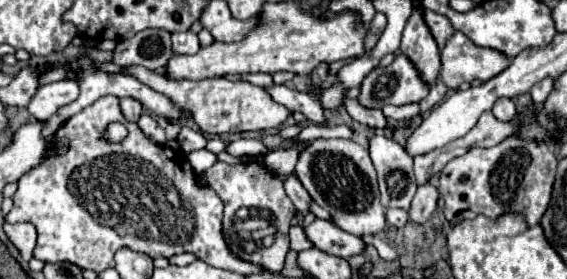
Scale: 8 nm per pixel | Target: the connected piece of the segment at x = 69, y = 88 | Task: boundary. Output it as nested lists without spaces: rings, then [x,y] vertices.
[[[60,80],[46,86],[40,86],[34,98],[28,104],[28,110],[38,120],[50,118],[58,108],[70,104],[78,98],[78,86],[74,80]]]

